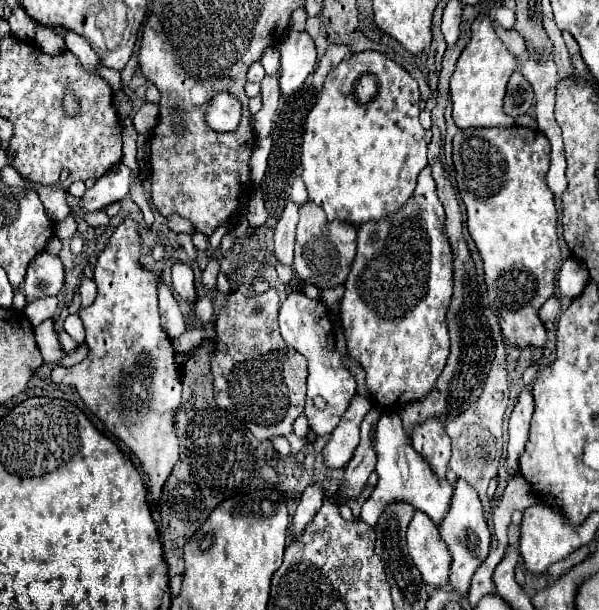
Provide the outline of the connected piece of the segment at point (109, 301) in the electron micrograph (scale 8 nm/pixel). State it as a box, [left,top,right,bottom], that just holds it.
[52,220,182,506]

